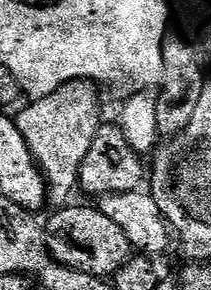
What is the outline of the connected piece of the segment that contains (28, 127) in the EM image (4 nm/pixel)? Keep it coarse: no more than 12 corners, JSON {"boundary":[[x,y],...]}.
{"boundary":[[69,81],[16,124],[51,198],[79,188],[97,92]]}

